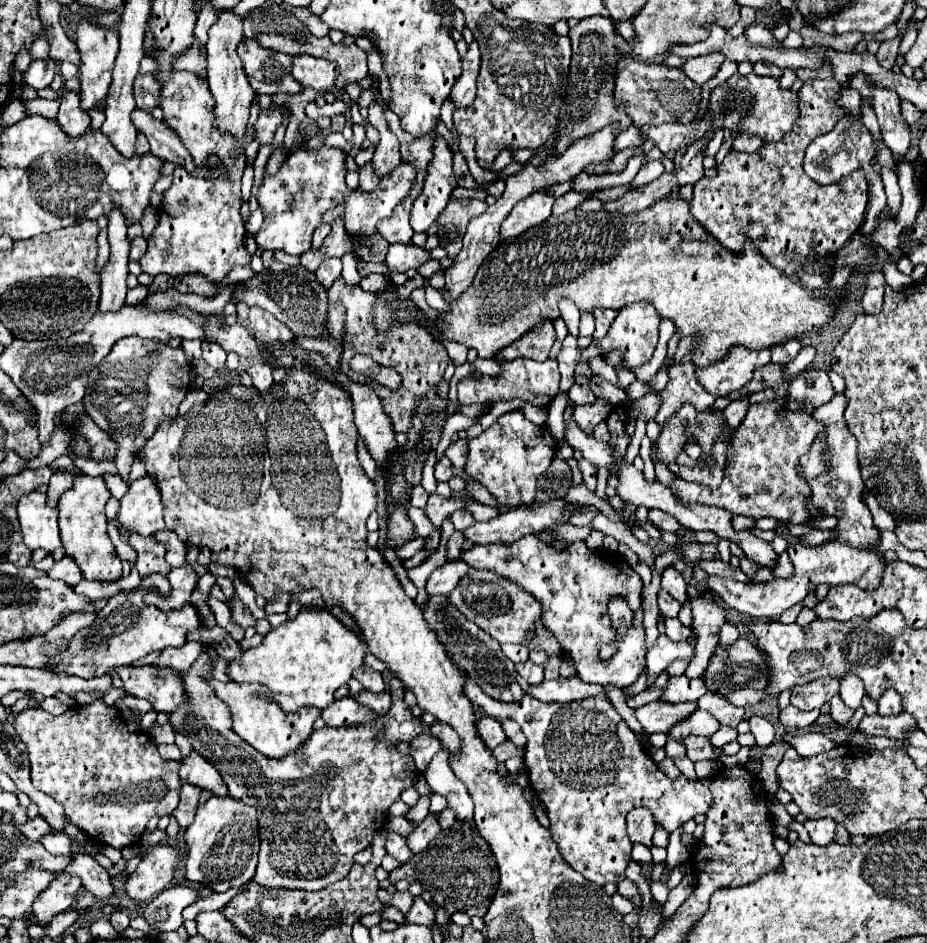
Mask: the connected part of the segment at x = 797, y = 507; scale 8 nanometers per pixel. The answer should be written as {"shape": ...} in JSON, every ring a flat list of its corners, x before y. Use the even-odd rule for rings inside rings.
{"shape":[[782,397,768,403,756,403,750,405,746,419,742,419,732,439,732,447,728,451,728,469,718,489,710,491,704,485,688,483,676,477,666,465,656,465,656,477,660,483,674,487,674,493,682,505,715,505,744,517,774,517,790,523,808,523,810,513,802,503,806,497,810,497,810,487,796,473,796,465,798,457,808,453,810,443,822,429,824,425,816,423,810,413,784,413]]}

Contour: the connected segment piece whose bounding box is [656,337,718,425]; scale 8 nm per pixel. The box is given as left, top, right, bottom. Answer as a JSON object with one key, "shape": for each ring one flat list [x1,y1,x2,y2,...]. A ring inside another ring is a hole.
{"shape":[[682,337,680,343,678,343,678,349,676,349,676,355,674,355,674,361,668,369,668,375,670,375,670,381,668,385,662,389,662,405,656,413,656,421,660,425,664,425,664,421,668,417,672,417,680,407,682,403,692,403,698,411,704,411,708,409,710,405,714,405,714,401,718,399,716,395,710,395,700,383,698,383,698,377,696,377,696,367,694,363,686,363,686,355,690,351,690,347,694,347,694,339,690,337]]}

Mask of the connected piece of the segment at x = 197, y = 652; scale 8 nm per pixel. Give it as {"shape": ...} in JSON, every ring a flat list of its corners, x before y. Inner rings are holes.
{"shape":[[188,641,188,643,184,643,184,645,178,647,178,649,168,647,166,651,162,651,162,655,158,657,156,663,158,663,158,665,172,667,172,669,184,673,184,671,188,671,188,669,192,667,192,663,194,663,200,655,204,655,204,653,210,657,210,669,214,669,214,663,216,663,216,659,218,659,218,653,216,653,212,647,208,647,208,645,204,645,204,643,196,643,196,641]]}

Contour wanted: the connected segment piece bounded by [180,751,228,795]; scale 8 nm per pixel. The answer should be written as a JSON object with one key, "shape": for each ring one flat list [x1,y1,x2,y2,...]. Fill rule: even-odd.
{"shape":[[192,751,188,757,182,759,180,779,192,785,198,785,202,789,212,791,214,795,226,795,226,783,222,783,222,777,218,771,214,771,214,765,208,763,206,757,202,757,198,751]]}

